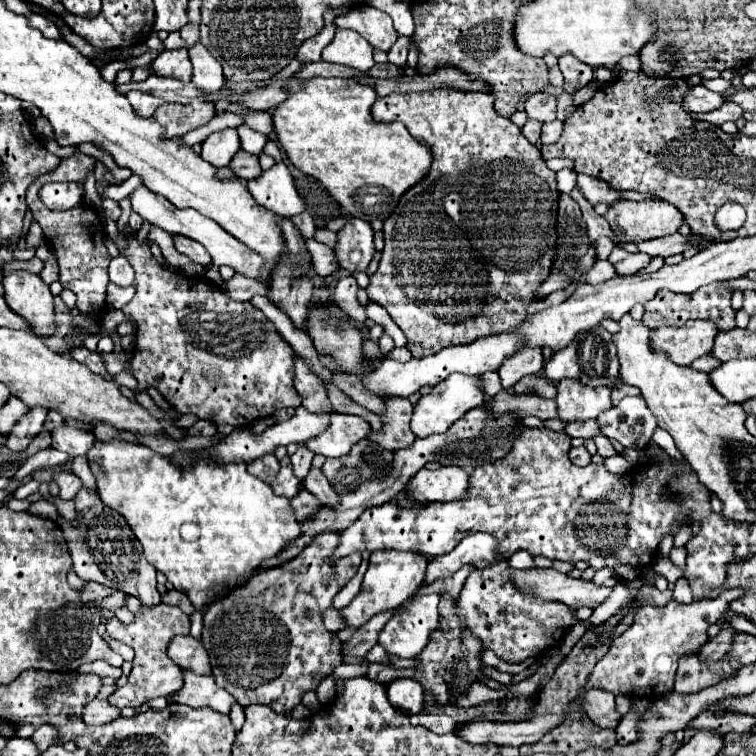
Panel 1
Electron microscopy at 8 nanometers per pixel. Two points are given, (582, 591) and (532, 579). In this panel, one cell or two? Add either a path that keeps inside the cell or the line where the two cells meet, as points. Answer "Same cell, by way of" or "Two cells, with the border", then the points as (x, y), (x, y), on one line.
Same cell, by way of (565, 592)

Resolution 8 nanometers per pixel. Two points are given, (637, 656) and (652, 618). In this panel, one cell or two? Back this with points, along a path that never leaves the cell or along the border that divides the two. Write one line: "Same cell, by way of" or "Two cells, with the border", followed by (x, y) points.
Same cell, by way of (648, 641)

